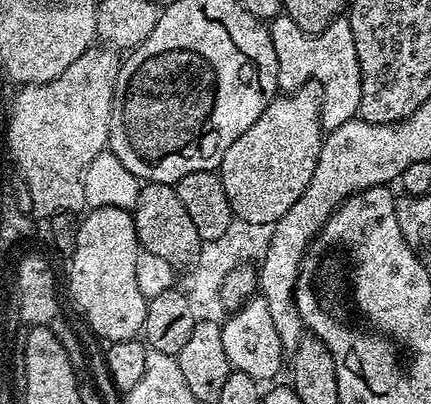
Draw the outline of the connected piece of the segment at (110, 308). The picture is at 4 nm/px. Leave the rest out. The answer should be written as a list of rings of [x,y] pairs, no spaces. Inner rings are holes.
[[[95,208],[80,217],[73,254],[67,260],[68,295],[102,341],[131,340],[144,329],[147,299],[136,282],[138,255],[137,231],[126,209]]]

